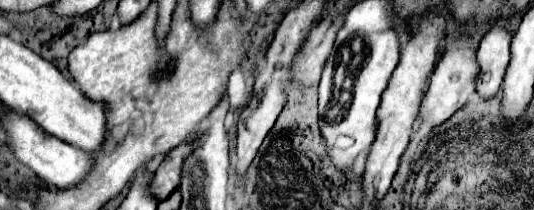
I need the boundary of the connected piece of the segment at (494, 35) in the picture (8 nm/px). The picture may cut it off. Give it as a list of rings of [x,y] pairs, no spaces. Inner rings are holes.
[[[494,24],[482,38],[478,50],[480,74],[476,82],[476,92],[484,98],[494,96],[502,86],[502,76],[506,74],[510,62],[510,40],[514,32],[506,26]]]

